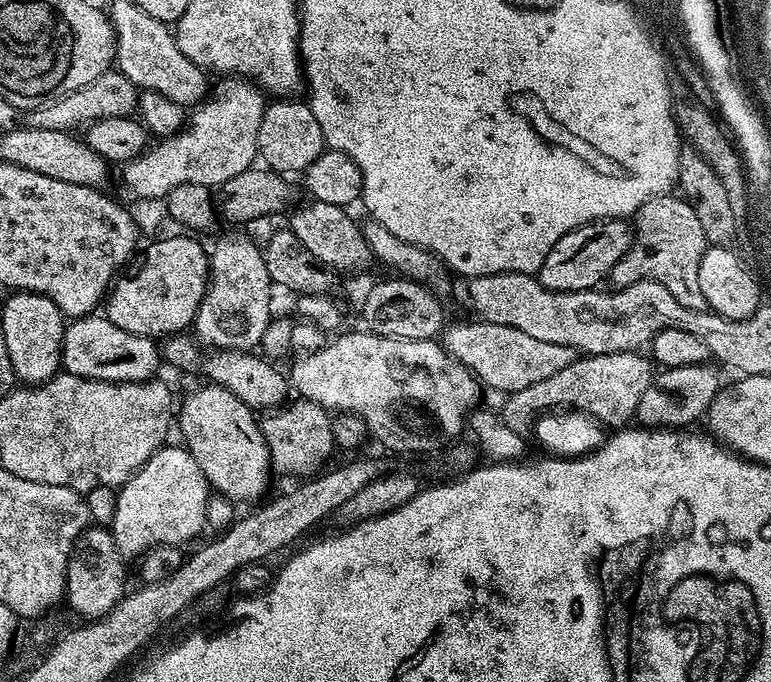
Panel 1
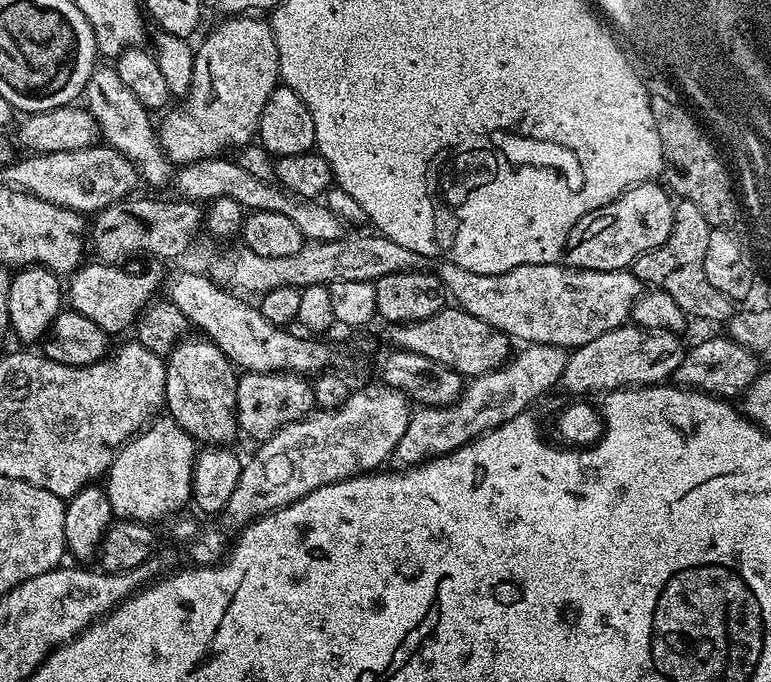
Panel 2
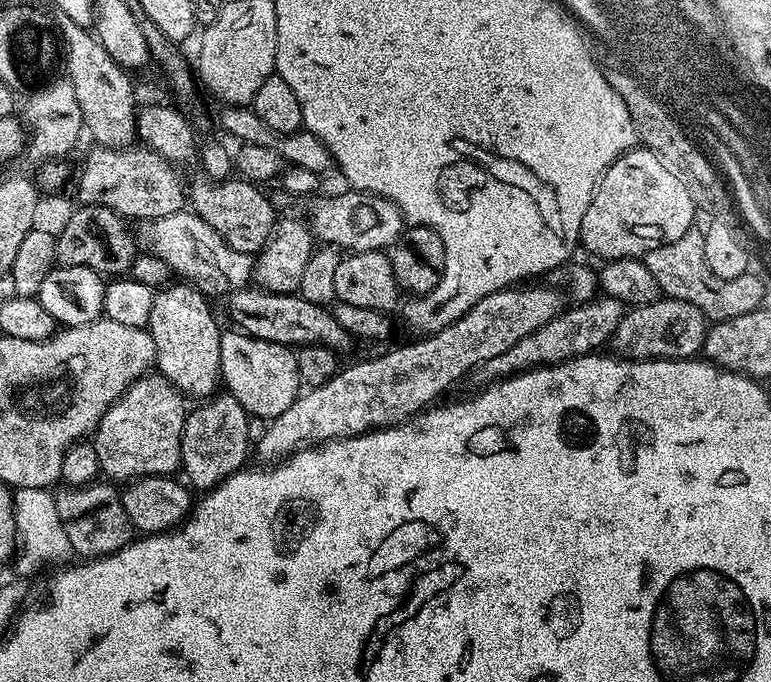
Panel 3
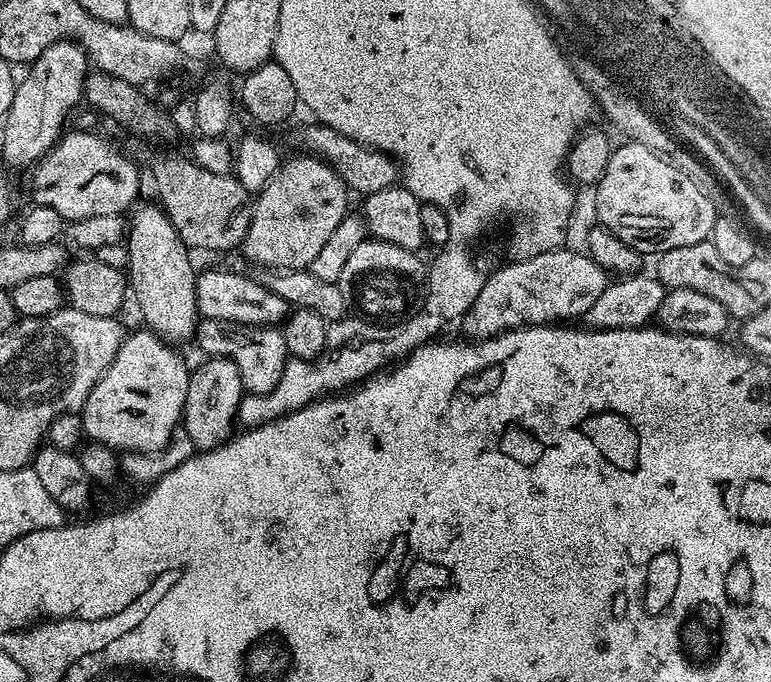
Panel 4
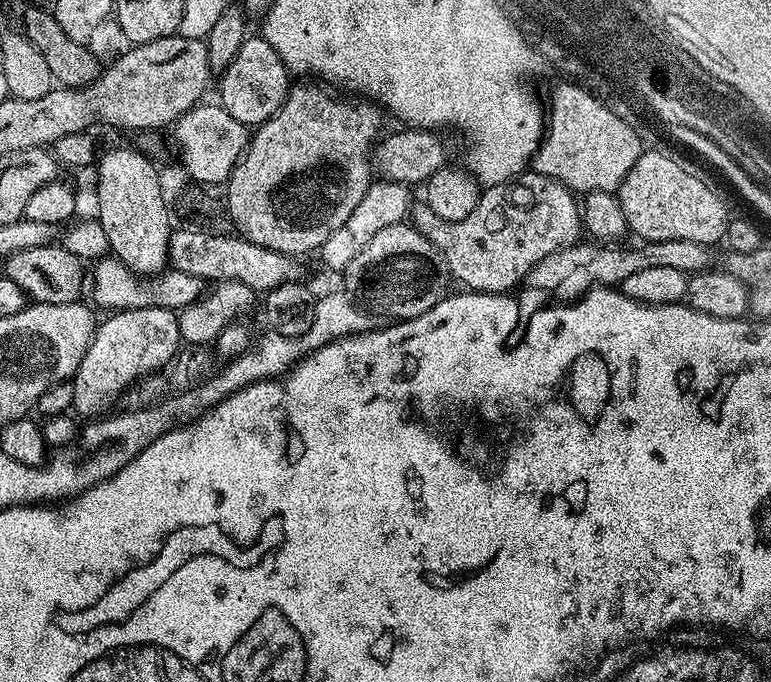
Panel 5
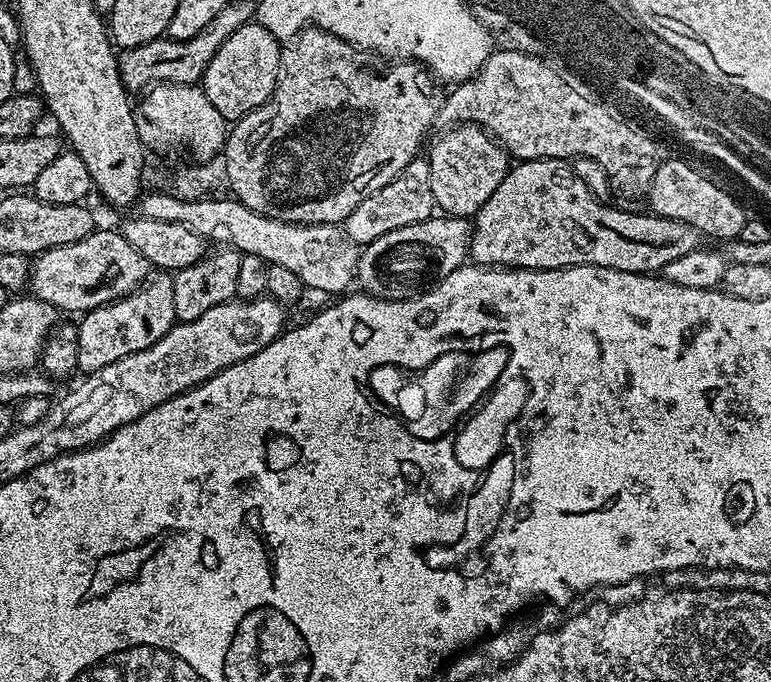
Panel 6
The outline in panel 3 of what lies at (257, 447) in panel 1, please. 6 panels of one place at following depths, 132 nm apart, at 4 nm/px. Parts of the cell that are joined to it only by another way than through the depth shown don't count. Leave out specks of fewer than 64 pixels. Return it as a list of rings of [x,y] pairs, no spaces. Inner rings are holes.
[[[172,282],[161,287],[152,297],[148,332],[154,338],[156,351],[155,367],[159,375],[166,377],[180,395],[185,398],[207,398],[221,387],[220,379],[220,338],[222,328],[216,325],[216,316],[212,313],[209,297],[187,282]]]

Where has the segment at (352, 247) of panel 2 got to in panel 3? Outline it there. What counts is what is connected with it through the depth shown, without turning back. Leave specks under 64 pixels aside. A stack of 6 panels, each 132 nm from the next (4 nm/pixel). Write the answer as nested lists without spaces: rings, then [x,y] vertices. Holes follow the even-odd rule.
[[[181,210],[174,214],[166,214],[157,220],[146,220],[139,225],[140,240],[138,236],[138,244],[140,244],[145,253],[149,256],[157,256],[162,258],[162,262],[168,264],[169,269],[173,273],[176,272],[181,281],[187,282],[193,288],[197,288],[199,292],[203,292],[209,298],[221,296],[227,297],[229,294],[234,293],[240,289],[249,287],[252,280],[252,266],[254,263],[253,257],[246,252],[239,252],[230,247],[225,242],[218,230],[214,230],[214,226],[210,226],[203,220],[202,217],[196,215],[191,210]]]

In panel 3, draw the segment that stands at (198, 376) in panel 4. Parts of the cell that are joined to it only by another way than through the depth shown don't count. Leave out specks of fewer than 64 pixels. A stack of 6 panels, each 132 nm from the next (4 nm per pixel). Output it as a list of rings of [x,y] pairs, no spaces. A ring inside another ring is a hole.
[[[213,394],[197,404],[200,405],[193,412],[191,409],[184,417],[180,439],[180,468],[182,473],[184,472],[183,479],[193,489],[211,490],[217,488],[226,477],[241,471],[249,463],[250,417],[246,410],[242,410],[239,402],[227,394]]]

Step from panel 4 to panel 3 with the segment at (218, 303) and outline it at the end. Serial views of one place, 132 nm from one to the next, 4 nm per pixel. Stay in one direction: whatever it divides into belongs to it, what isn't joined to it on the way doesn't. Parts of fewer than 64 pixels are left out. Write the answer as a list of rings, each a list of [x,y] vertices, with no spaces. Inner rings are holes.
[[[249,286],[231,293],[226,303],[231,318],[237,323],[235,325],[253,339],[291,348],[319,344],[335,352],[342,352],[352,343],[352,337],[338,325],[325,305],[308,302],[297,293],[263,292]]]

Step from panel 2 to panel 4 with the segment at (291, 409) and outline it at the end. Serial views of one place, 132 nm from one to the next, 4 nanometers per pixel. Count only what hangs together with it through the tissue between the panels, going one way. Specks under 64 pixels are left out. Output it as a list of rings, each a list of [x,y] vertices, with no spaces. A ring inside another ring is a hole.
[[[201,319],[196,326],[194,344],[204,351],[205,357],[228,356],[232,359],[238,366],[238,374],[242,374],[245,393],[266,394],[274,390],[274,386],[278,386],[278,378],[282,378],[285,362],[290,359],[286,339],[276,326],[256,327],[234,321]]]

